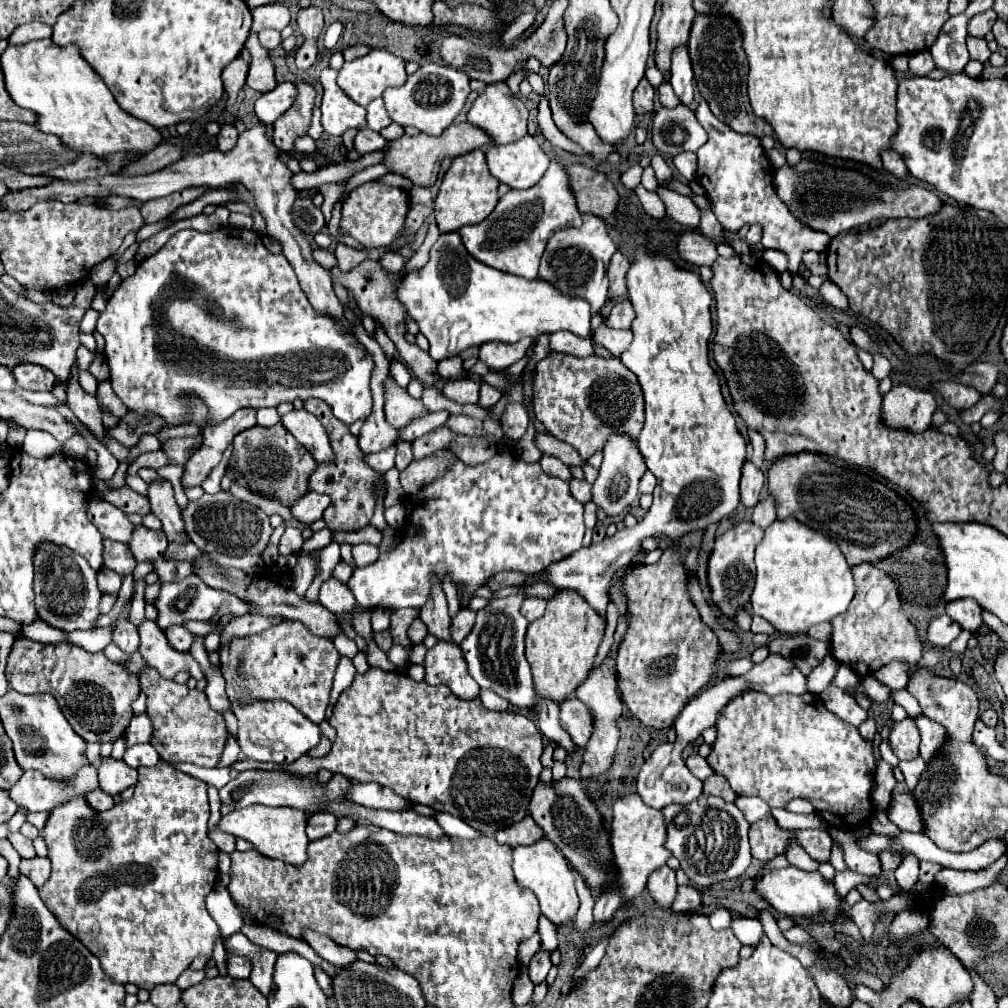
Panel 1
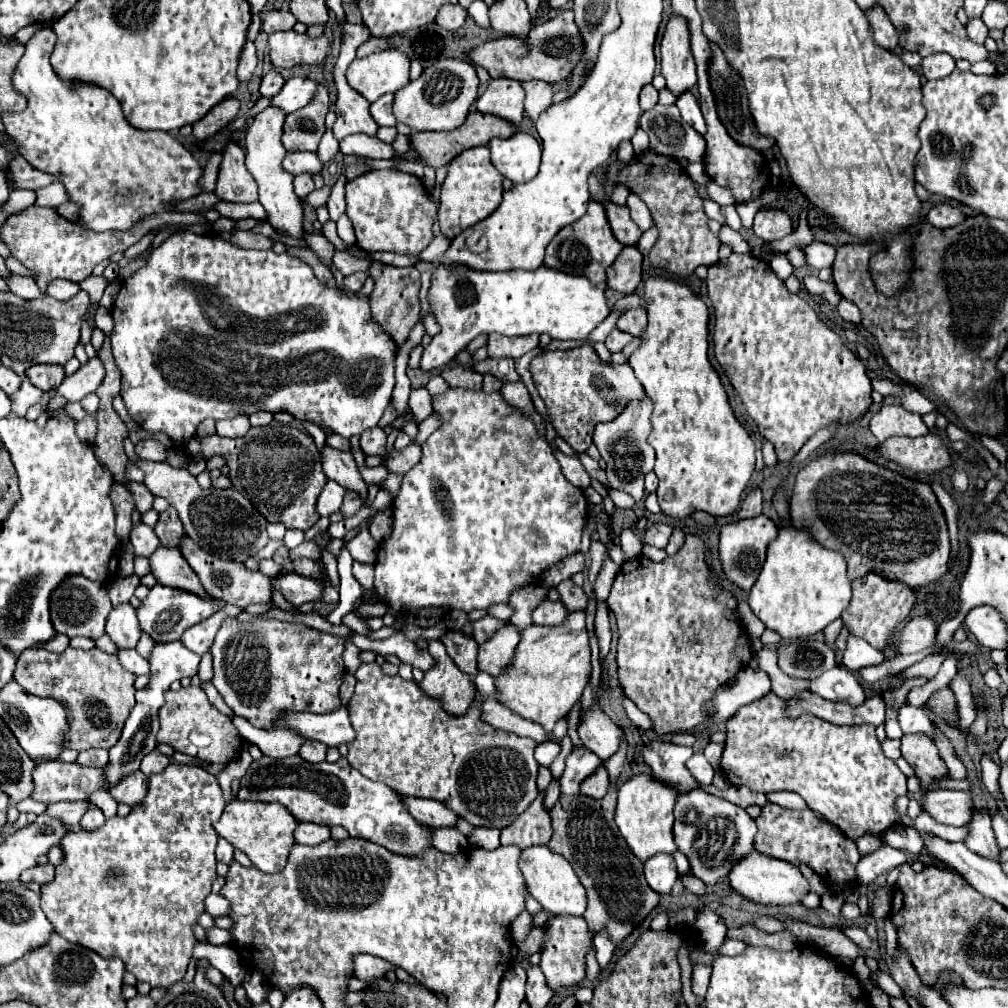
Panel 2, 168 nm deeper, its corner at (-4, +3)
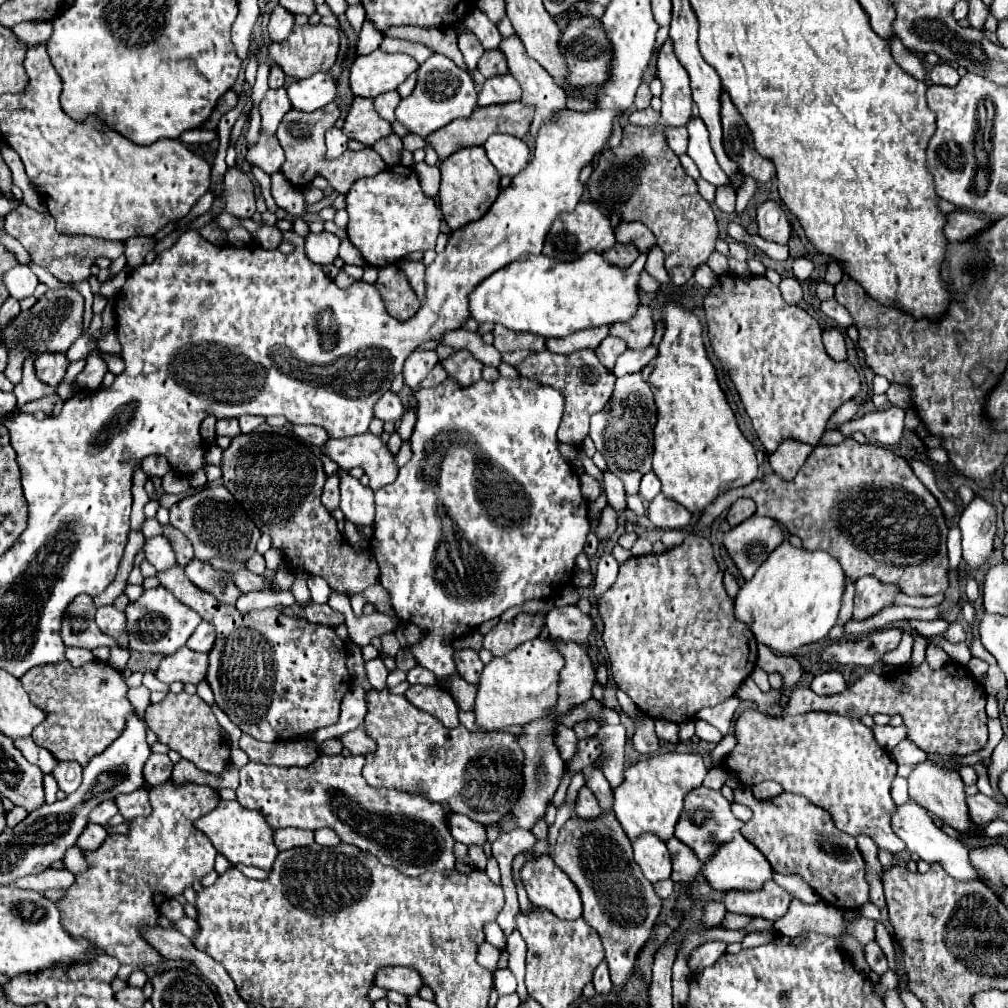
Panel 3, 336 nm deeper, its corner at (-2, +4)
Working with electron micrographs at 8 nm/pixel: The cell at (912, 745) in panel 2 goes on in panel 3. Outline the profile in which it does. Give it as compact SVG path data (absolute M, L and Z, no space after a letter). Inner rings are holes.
M927 759L919 765L915 765L915 769L907 777L907 781L909 781L909 797L913 801L917 801L919 805L923 805L929 813L939 817L945 825L953 827L959 833L971 835L971 837L981 837L981 839L987 837L985 831L979 829L979 825L975 825L971 821L969 807L967 807L967 795L965 795L959 771L941 771L941 763L935 763L935 761Z

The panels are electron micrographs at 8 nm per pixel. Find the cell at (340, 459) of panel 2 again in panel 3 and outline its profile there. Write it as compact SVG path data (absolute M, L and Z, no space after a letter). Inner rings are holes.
M339 471L339 475L341 475L341 511L345 519L361 527L373 525L375 517L373 491L369 491L369 487L363 487L359 479L349 477L349 473L345 471Z

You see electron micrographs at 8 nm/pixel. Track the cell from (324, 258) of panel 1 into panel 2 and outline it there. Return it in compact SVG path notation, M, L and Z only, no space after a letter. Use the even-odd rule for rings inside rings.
M335 252L335 256L333 256L335 268L337 268L341 274L345 274L345 276L347 276L347 274L353 274L353 272L357 272L357 270L367 272L369 262L371 262L369 256L365 256L365 258L355 258L355 256L347 254L347 252Z

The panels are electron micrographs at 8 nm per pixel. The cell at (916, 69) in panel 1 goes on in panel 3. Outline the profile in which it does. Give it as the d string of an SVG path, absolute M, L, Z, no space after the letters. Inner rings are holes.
M937 63L933 67L933 71L929 73L929 79L935 83L935 85L945 85L945 87L955 87L959 83L959 73L957 69L953 69L951 65L941 65Z

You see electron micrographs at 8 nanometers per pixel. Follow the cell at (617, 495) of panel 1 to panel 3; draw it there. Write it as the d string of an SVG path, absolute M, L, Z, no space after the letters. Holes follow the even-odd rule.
M633 373L617 379L609 405L591 417L589 437L593 439L597 451L605 457L607 469L625 483L627 495L639 493L641 477L651 471L653 427L657 419L655 411L655 399L649 383L641 377L641 373Z

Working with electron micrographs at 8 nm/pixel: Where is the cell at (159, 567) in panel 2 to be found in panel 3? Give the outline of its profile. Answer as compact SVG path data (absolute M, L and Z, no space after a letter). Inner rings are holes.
M173 567L169 575L157 577L181 603L197 611L201 619L215 625L217 639L209 653L207 683L215 695L215 703L243 733L259 741L291 741L339 721L339 705L343 695L351 689L351 675L345 665L347 645L337 637L333 627L285 617L277 609L253 609L249 613L241 613L235 605L223 605L209 593L197 591L197 587L185 579L183 567Z

